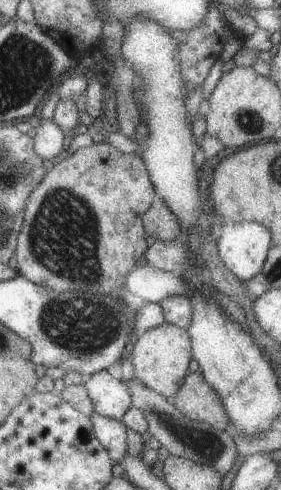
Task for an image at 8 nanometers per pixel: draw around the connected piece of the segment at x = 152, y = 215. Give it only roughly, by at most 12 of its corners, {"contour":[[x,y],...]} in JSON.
{"contour":[[158,197],[142,215],[155,241],[181,238],[179,220]]}

